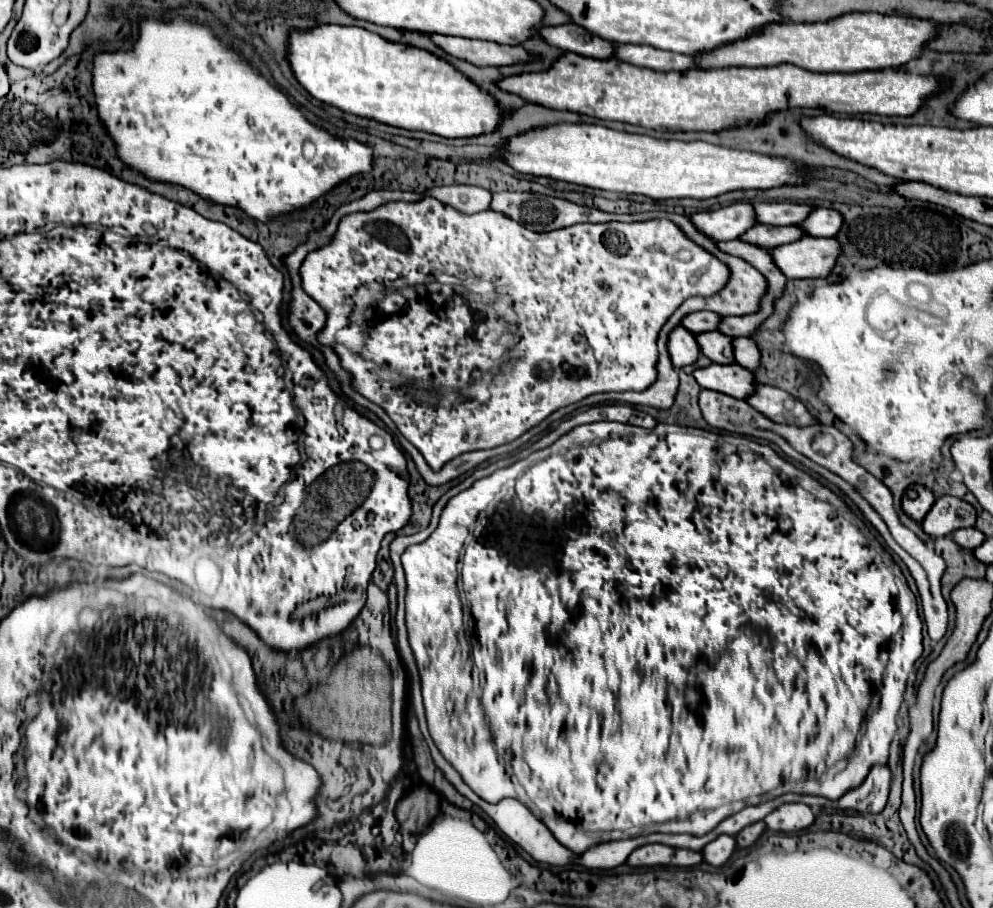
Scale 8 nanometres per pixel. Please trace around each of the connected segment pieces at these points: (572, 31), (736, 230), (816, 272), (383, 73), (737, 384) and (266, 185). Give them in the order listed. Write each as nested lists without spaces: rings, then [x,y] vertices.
[[[568,23],[568,25],[556,25],[556,27],[540,27],[540,37],[562,51],[572,51],[586,57],[596,59],[608,59],[612,57],[612,43],[604,41],[586,29]]]
[[[732,203],[716,211],[702,211],[690,215],[694,225],[704,231],[714,241],[740,239],[752,225],[756,225],[756,213],[752,213],[752,203]]]
[[[802,237],[794,243],[770,249],[774,263],[788,279],[828,277],[840,257],[840,243],[836,239]]]
[[[316,25],[316,29],[306,29],[304,33],[296,29],[296,33],[288,35],[286,59],[296,81],[318,101],[392,127],[426,131],[440,137],[472,137],[494,131],[502,117],[502,109],[498,107],[498,103],[486,91],[470,83],[450,63],[422,49],[384,41],[380,35],[368,29],[342,25]]]
[[[712,363],[706,369],[696,369],[694,377],[700,383],[700,387],[720,391],[736,399],[748,399],[756,387],[754,373],[736,363],[730,363],[730,365]]]
[[[186,17],[172,21],[144,19],[134,49],[94,57],[92,87],[98,115],[126,165],[154,181],[176,183],[214,203],[240,207],[260,221],[310,205],[350,175],[372,169],[368,147],[356,139],[334,137],[308,123],[282,91],[260,77],[238,53],[224,47],[210,29]]]

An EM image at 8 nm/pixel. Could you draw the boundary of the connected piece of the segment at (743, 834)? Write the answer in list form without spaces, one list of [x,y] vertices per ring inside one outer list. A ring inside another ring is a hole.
[[[760,821],[760,823],[752,823],[752,825],[744,827],[744,829],[736,835],[736,843],[738,843],[738,847],[750,847],[750,845],[754,845],[756,839],[764,833],[764,829],[766,829],[764,821]]]

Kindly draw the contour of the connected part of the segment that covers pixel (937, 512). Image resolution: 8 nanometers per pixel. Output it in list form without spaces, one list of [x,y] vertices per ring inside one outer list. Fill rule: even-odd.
[[[942,495],[936,499],[934,507],[928,511],[928,515],[924,517],[922,521],[922,527],[928,535],[934,535],[934,537],[944,537],[944,535],[950,535],[954,533],[956,529],[962,529],[962,527],[972,527],[976,521],[976,509],[958,499],[958,497],[952,497],[952,495]],[[958,509],[964,509],[970,513],[968,519],[960,519],[956,515]]]

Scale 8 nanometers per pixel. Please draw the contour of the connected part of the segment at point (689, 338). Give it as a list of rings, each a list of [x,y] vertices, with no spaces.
[[[682,325],[676,327],[670,333],[668,351],[670,351],[670,357],[672,357],[672,365],[676,369],[684,367],[684,365],[692,365],[700,357],[700,347],[696,345],[694,333],[690,333],[688,329],[684,329]]]

